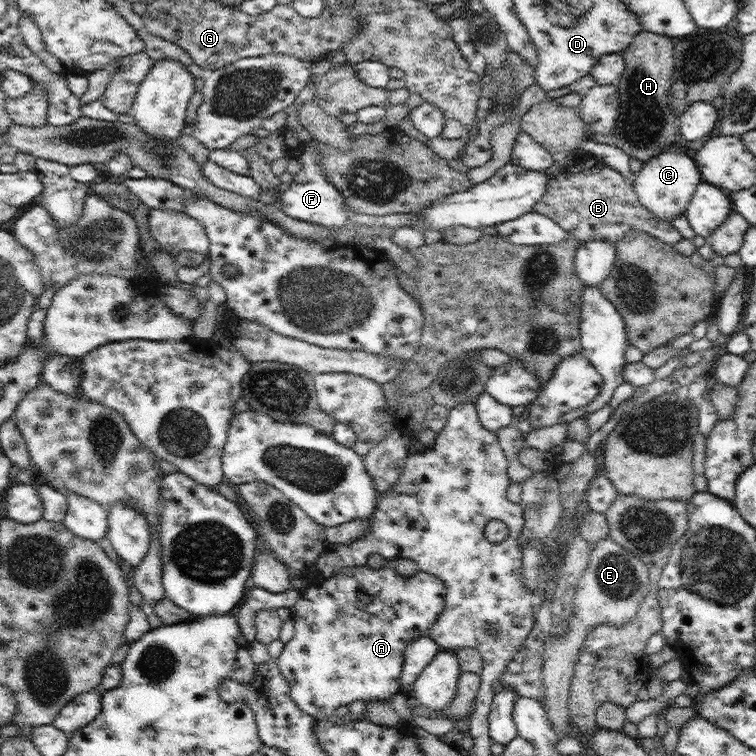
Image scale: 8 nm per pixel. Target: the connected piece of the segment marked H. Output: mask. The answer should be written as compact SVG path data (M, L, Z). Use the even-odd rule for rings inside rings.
M642 31L620 52L625 61L625 70L616 83L620 107L612 132L615 138L613 144L631 159L640 160L643 164L662 152L676 149L672 146L676 146L676 140L681 138L678 118L674 115L669 100L675 72L674 46L670 40L672 38L662 34Z

